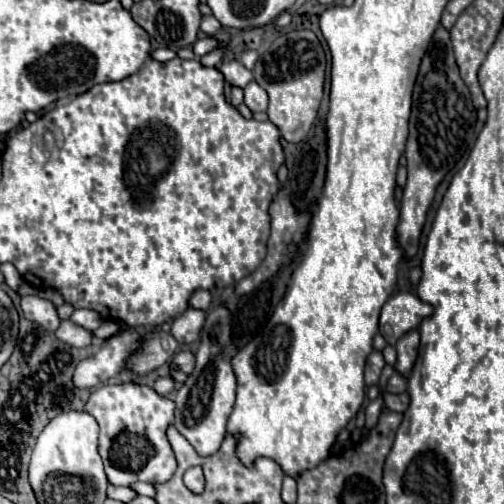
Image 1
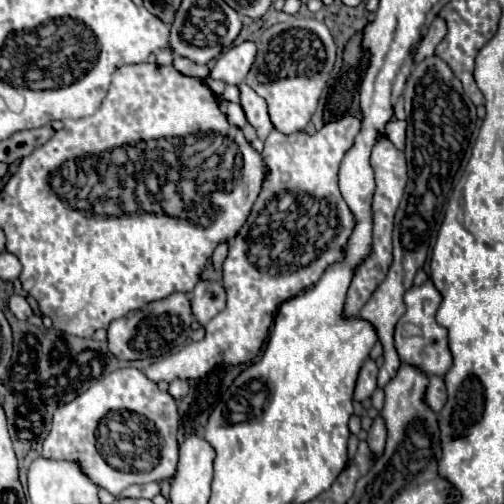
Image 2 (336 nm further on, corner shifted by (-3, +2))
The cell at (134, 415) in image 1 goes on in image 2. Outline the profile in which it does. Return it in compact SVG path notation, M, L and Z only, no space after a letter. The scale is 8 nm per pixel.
M119 368L109 376L91 380L87 392L57 408L53 428L43 442L43 456L79 460L83 472L97 486L119 496L127 486L163 482L175 476L179 425L177 404L169 392L161 392L137 368Z

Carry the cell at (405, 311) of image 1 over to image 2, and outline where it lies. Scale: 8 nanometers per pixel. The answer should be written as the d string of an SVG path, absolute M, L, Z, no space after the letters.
M427 280L421 286L413 286L405 292L405 314L399 318L395 326L395 348L401 362L417 366L421 372L443 376L451 366L451 352L447 346L447 330L437 324L435 314L441 304L441 294L435 290L433 282Z

